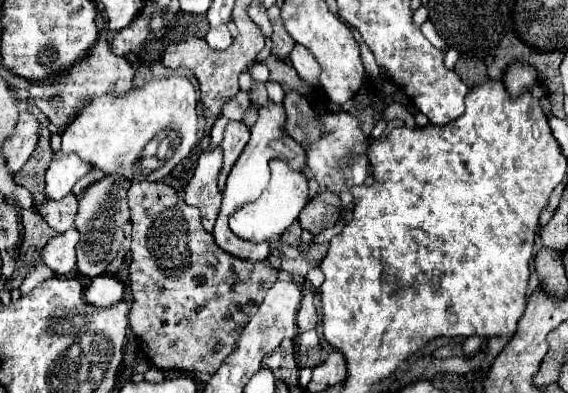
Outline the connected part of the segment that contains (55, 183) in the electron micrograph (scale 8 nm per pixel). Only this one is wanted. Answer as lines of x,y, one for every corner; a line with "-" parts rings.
76,153
54,159
46,171
46,197
64,199
72,191
74,183
92,171
94,167
78,159

